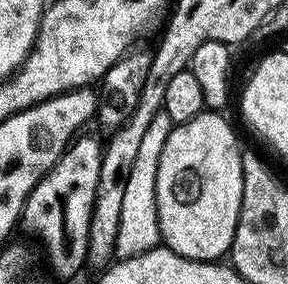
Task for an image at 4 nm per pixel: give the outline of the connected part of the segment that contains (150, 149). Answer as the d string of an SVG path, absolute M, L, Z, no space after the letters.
M163 111L156 113L154 119L150 119L150 127L146 127L146 136L138 147L138 156L134 158L134 167L130 167L126 191L122 195L122 215L118 215L118 239L114 246L117 258L142 255L161 244L156 219L156 179L158 159L162 155L162 147L166 147L172 127L172 120Z

